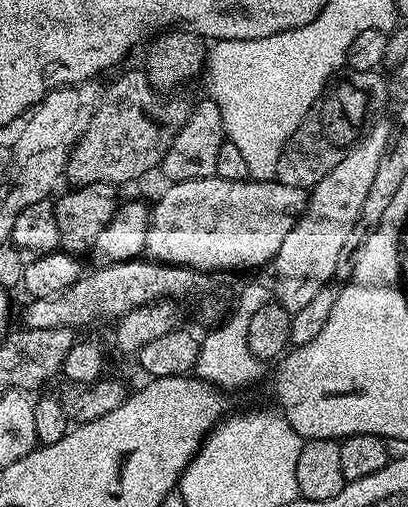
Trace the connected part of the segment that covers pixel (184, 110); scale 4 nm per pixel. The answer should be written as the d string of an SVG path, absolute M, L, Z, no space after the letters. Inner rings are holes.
M142 68L131 69L123 73L108 89L106 96L95 108L89 127L85 127L83 137L73 147L67 160L66 180L72 186L88 185L89 183L105 183L122 187L126 181L135 181L146 175L150 169L158 170L162 166L165 155L177 135L177 131L187 121L189 105L183 101L166 101L164 94L149 83L146 72Z

